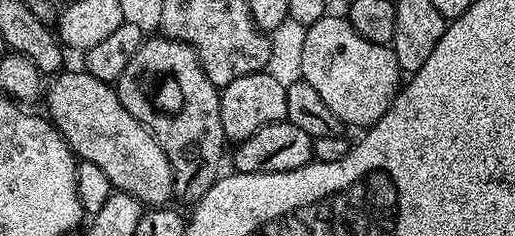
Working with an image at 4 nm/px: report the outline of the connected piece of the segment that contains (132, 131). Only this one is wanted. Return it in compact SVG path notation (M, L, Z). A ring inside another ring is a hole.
M81 68L68 70L58 73L44 91L49 121L80 161L96 164L107 175L114 191L130 194L149 208L164 207L168 203L165 201L173 198L173 166L165 149L144 124L123 108L110 83L86 74Z

